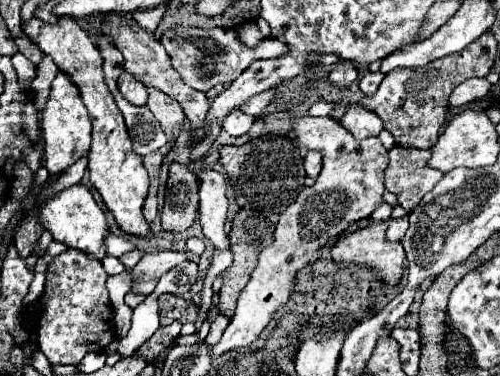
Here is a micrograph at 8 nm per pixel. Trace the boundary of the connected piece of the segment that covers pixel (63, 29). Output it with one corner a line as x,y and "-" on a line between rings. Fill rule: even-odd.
58,17
58,21
46,23
42,19
22,21
22,31
48,55
54,59
60,71
68,73
70,79
80,89
82,101
92,119
92,147
88,153
90,183
102,195
106,209
114,215
118,227
134,237
152,237
152,229
142,215
144,199
148,195
148,173
142,165
142,157
132,151
132,141
126,133
124,117
118,111
112,93
106,87
102,73
100,49
90,41
88,33
70,17

